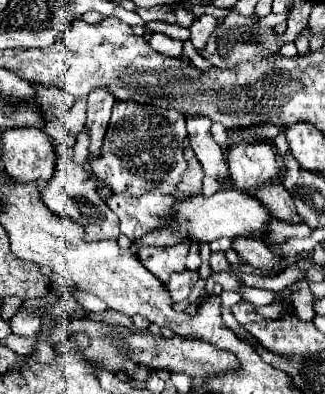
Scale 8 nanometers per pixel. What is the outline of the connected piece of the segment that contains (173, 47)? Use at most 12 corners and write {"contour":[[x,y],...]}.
{"contour":[[155,32],[151,44],[161,54],[183,56],[183,42]]}

